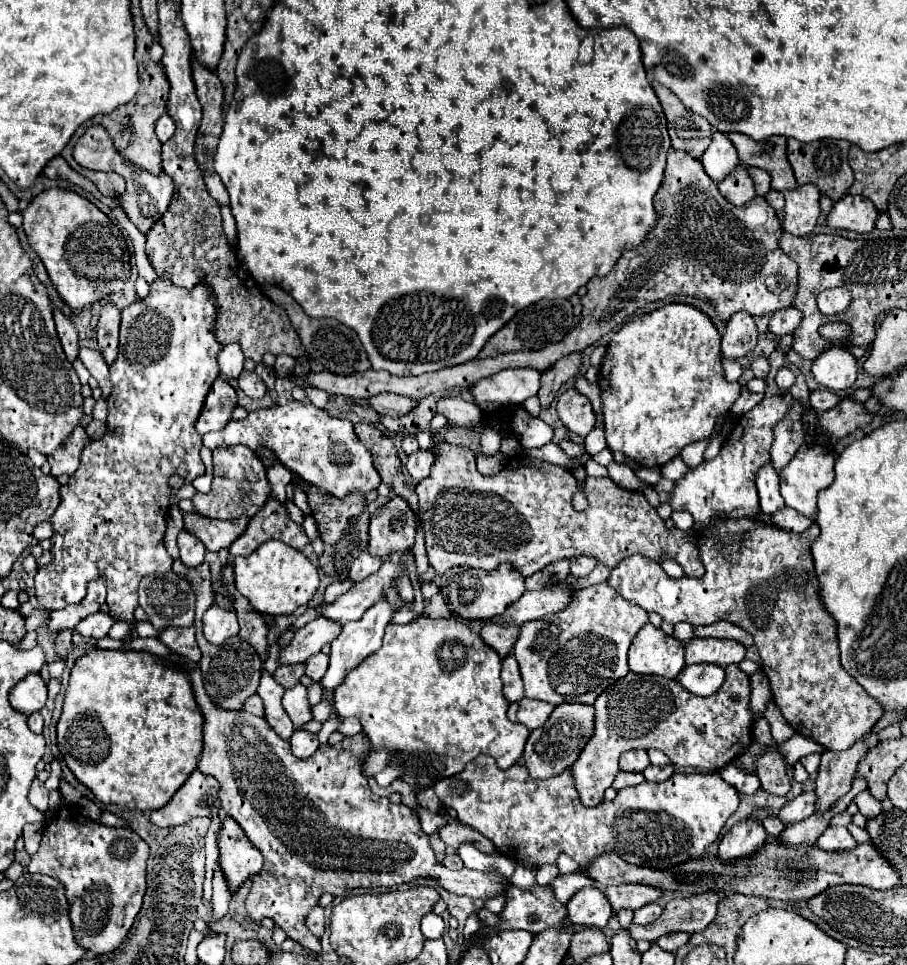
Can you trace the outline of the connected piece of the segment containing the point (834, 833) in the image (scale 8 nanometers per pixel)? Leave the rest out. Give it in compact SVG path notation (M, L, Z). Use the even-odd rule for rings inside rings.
M833 825L827 827L827 831L819 837L817 843L825 851L847 851L847 849L855 849L859 845L853 839L853 835L847 831L847 827L833 827Z

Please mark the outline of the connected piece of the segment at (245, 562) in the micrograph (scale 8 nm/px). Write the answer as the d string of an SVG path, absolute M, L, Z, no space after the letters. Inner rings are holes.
M267 541L249 557L235 559L235 587L255 611L277 617L291 615L307 605L319 587L319 575L315 565L301 551L279 541Z

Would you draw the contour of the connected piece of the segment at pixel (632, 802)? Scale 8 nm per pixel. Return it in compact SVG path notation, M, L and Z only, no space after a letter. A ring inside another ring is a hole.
M485 755L473 759L459 775L437 781L433 789L447 807L453 807L457 811L457 817L463 823L473 825L473 829L481 831L501 855L507 855L515 861L531 863L533 867L555 863L559 853L567 853L573 861L585 867L595 857L609 851L619 853L623 861L633 865L671 867L671 863L683 863L689 857L703 855L707 847L719 837L725 821L735 813L739 805L737 789L725 783L719 773L675 773L663 783L645 781L639 787L621 789L615 801L611 801L611 809L591 809L581 803L569 769L549 779L531 779L523 765L515 763L511 769L499 769L495 759Z

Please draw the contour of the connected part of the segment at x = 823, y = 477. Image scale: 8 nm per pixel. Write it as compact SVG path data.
M803 443L799 451L795 453L795 457L779 473L781 495L785 499L785 505L803 515L815 515L817 513L817 493L827 489L833 483L833 465L835 465L835 453L831 449L825 449L821 445Z

